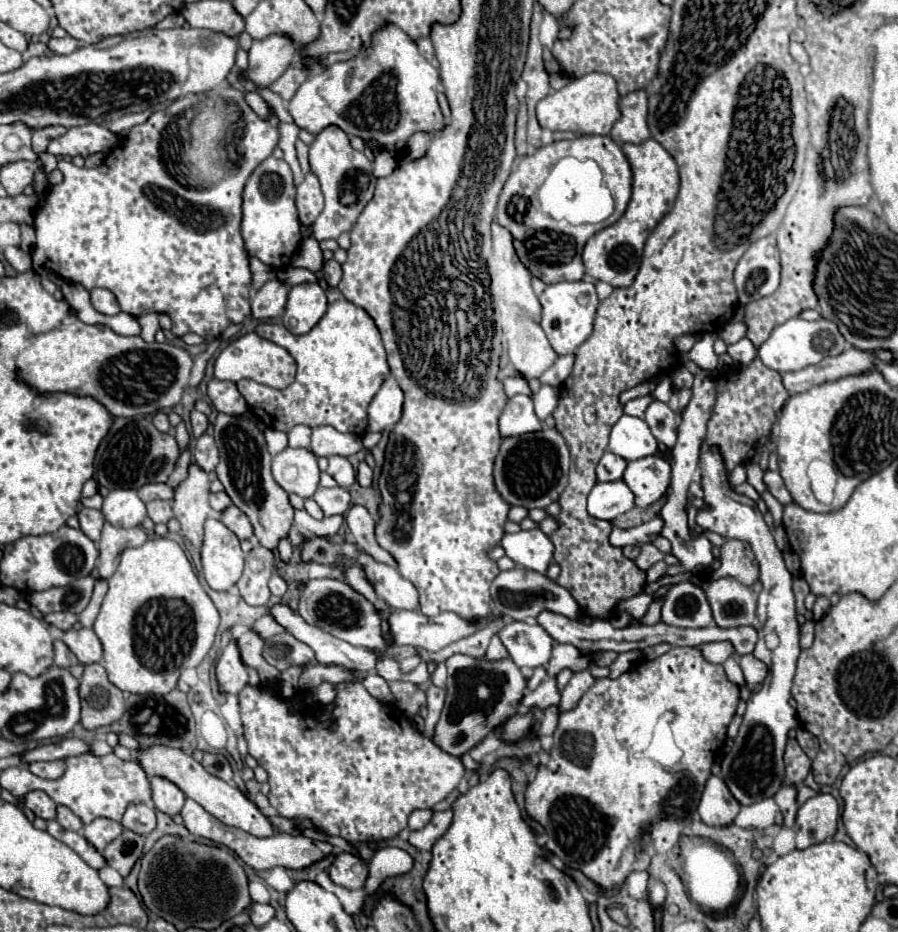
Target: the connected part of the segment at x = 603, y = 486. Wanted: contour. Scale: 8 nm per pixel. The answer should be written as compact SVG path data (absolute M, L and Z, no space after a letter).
M625 481L597 483L589 493L587 511L597 519L613 521L617 515L623 515L633 507L635 507L633 491L629 491Z

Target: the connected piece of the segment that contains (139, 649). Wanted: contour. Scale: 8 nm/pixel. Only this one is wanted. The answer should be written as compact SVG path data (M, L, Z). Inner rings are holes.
M155 537L141 547L125 549L115 575L109 579L109 591L103 599L93 631L103 645L103 667L109 681L125 693L167 695L177 687L179 673L185 667L197 667L209 653L219 627L219 613L203 591L183 549L167 539Z

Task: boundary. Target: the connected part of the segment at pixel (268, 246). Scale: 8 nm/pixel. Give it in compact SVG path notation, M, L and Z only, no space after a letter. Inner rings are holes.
M267 157L249 177L243 191L243 223L241 235L249 255L261 259L273 269L289 265L293 253L301 245L301 225L295 209L295 183L291 167L283 159Z

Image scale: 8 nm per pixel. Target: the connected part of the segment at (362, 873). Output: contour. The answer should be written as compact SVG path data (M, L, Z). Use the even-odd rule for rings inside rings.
M339 853L333 861L333 865L329 867L329 877L335 885L341 885L349 891L353 889L361 889L365 887L367 881L367 863L351 853Z

